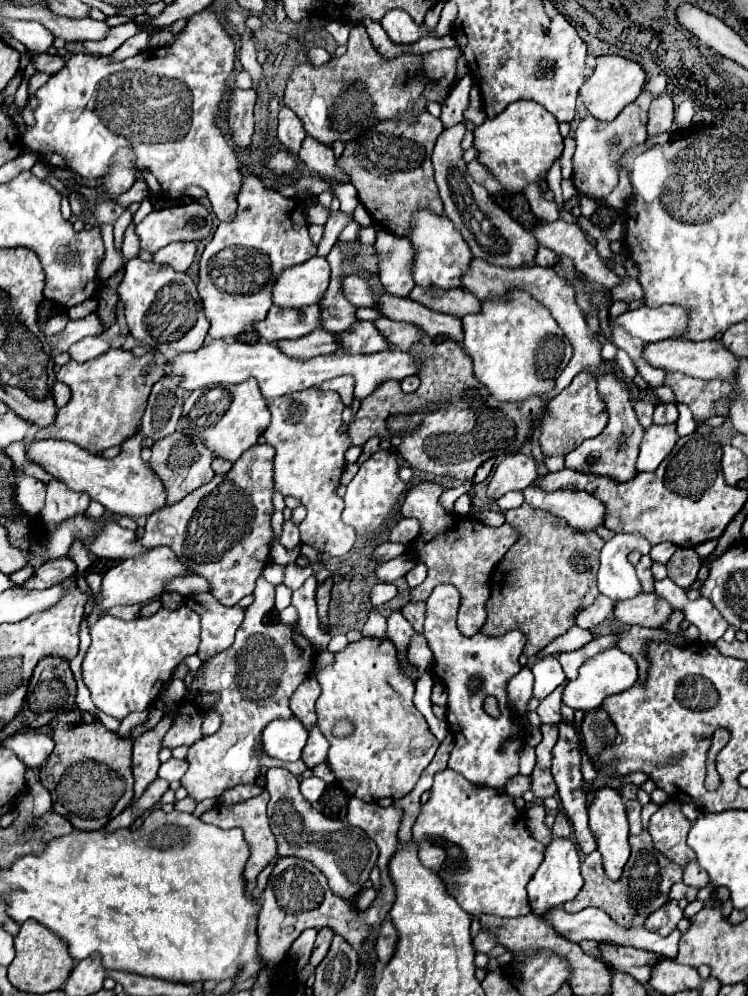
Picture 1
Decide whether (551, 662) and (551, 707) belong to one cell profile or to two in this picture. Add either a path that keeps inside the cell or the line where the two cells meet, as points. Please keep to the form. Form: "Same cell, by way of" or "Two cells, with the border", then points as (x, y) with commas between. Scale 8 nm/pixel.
Two cells, with the border (541, 701), (546, 699), (557, 687), (560, 687), (567, 680)

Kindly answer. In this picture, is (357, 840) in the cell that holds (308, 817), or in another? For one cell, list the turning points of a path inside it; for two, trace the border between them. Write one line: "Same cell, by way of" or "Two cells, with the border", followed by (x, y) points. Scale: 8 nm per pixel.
Same cell, by way of (344, 828)

